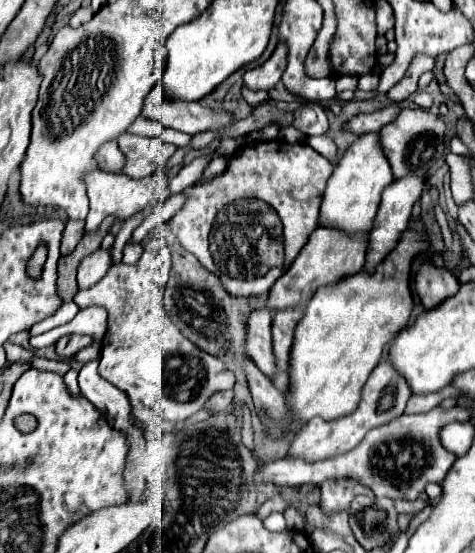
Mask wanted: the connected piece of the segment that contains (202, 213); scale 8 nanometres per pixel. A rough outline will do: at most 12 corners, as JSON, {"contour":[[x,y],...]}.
{"contour":[[307,143],[243,145],[185,189],[171,231],[207,271],[215,213],[259,197],[279,213],[289,267],[317,221],[331,163]]}

